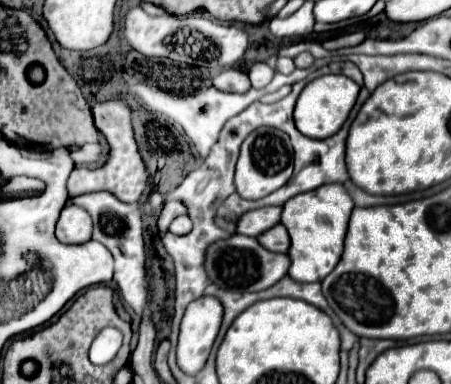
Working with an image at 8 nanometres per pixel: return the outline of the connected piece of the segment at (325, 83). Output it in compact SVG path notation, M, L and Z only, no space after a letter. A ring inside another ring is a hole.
M322 75L310 81L300 93L296 101L296 109L294 109L294 121L298 131L312 139L324 139L334 135L342 127L342 123L348 119L358 99L358 93L360 93L360 85L346 75Z

